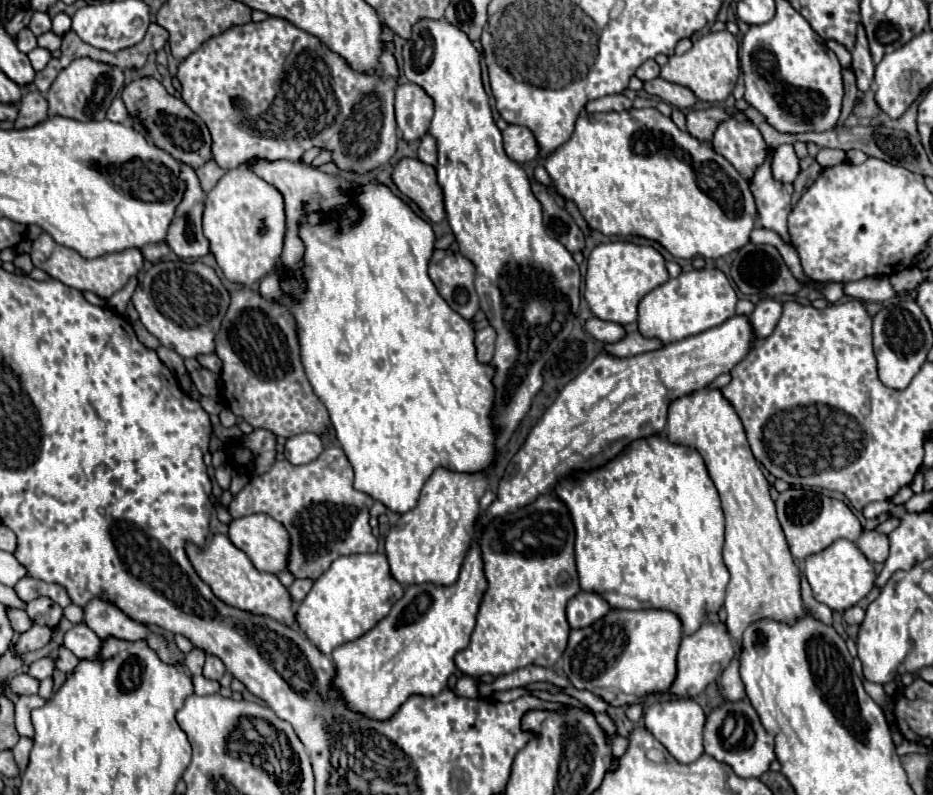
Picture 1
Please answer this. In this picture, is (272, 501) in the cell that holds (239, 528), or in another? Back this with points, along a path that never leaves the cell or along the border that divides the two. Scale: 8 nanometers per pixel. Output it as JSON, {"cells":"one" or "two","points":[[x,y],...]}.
{"cells":"two","points":[[234,519],[253,515],[254,513],[266,513],[266,515],[270,515],[270,517],[282,523],[288,532],[290,540],[286,570]]}

